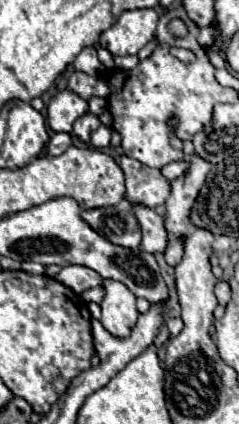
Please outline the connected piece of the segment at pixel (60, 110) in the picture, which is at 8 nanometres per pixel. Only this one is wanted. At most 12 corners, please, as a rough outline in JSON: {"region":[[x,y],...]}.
{"region":[[64,89],[48,105],[48,127],[70,133],[88,103]]}

